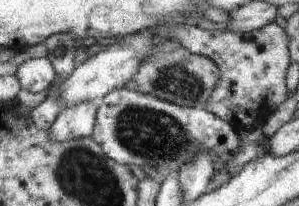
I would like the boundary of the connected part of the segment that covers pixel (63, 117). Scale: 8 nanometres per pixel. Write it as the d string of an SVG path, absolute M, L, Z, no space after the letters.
M84 102L63 109L51 125L50 137L58 143L73 139L91 137L96 123L96 108L93 103Z

